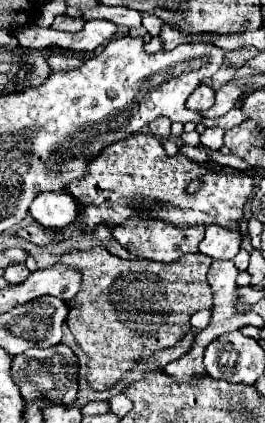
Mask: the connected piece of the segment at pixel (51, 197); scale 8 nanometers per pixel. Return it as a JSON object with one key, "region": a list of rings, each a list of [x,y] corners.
{"region":[[[43,191],[39,193],[31,207],[29,215],[43,227],[67,227],[77,217],[77,203],[69,197],[67,191]]]}

